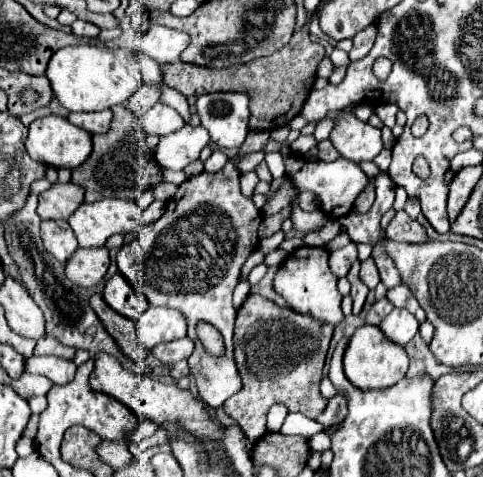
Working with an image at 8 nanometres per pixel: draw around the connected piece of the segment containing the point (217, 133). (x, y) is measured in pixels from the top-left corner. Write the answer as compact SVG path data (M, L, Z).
M216 92L198 96L196 102L202 126L218 148L240 148L248 134L248 96Z

